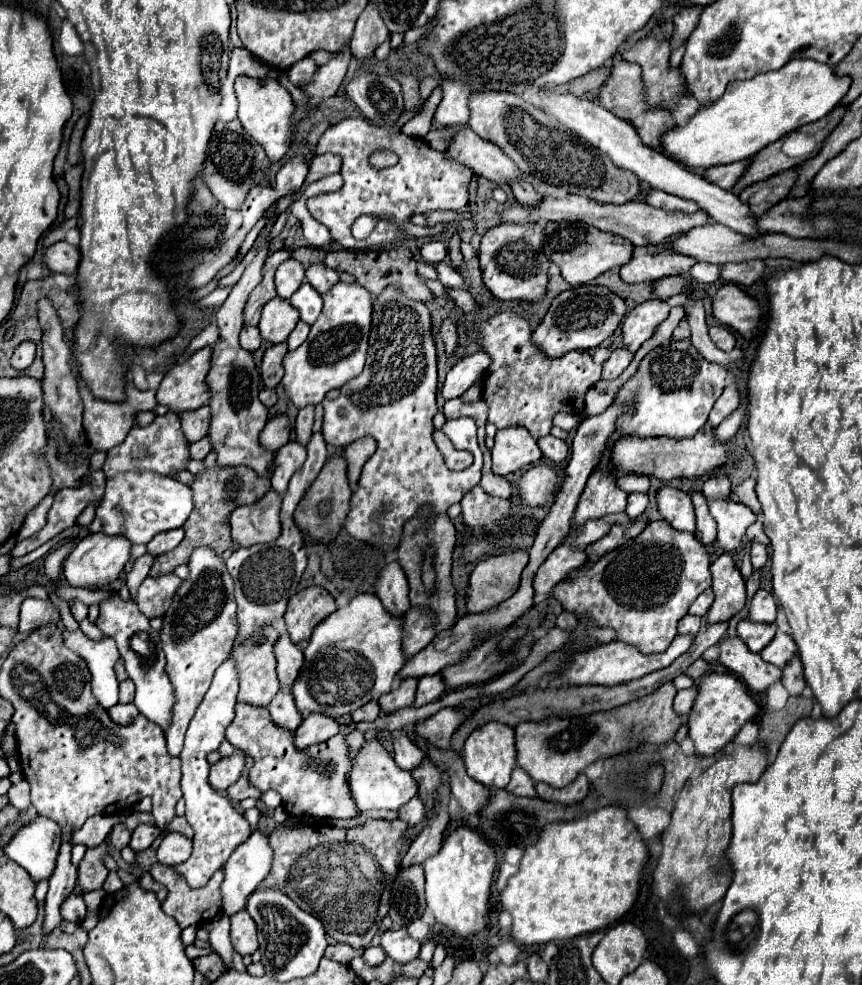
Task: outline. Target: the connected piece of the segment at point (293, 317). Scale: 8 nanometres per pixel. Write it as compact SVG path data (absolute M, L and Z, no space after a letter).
M276 296L264 306L258 330L262 332L262 338L266 342L278 344L278 342L286 342L296 322L298 322L298 312L290 306L288 300Z

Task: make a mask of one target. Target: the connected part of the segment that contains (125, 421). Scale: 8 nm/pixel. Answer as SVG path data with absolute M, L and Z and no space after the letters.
M80 382L80 394L82 394L82 402L84 402L84 432L88 430L88 440L96 450L108 452L110 448L114 448L116 444L124 442L124 438L134 424L134 416L140 410L154 410L158 406L156 402L156 392L154 390L136 390L132 384L126 390L126 400L122 404L112 404L112 402L104 402L104 400L96 400L90 396L88 388Z

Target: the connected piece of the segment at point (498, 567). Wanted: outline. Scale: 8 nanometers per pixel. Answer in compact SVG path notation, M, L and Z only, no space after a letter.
M514 550L508 554L480 560L470 574L466 608L468 614L478 614L496 604L502 604L520 586L520 574L528 564L528 552Z

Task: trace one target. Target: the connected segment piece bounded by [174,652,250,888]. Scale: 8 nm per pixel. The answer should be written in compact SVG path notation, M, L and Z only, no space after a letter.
M230 652L228 660L224 660L214 672L212 684L210 684L202 704L198 706L198 710L192 718L192 724L186 732L184 750L180 752L182 792L184 792L184 800L186 800L186 820L194 828L194 838L192 838L194 850L192 850L192 856L184 864L178 864L174 868L176 868L176 872L180 872L186 878L186 882L192 888L204 886L210 880L210 876L224 866L224 862L230 858L234 848L250 836L250 826L248 826L246 818L242 814L238 814L232 808L230 800L226 796L218 794L208 782L210 764L208 764L206 756L210 752L218 750L220 742L224 740L226 726L234 720L236 694L238 694L238 672L236 672L236 660Z

